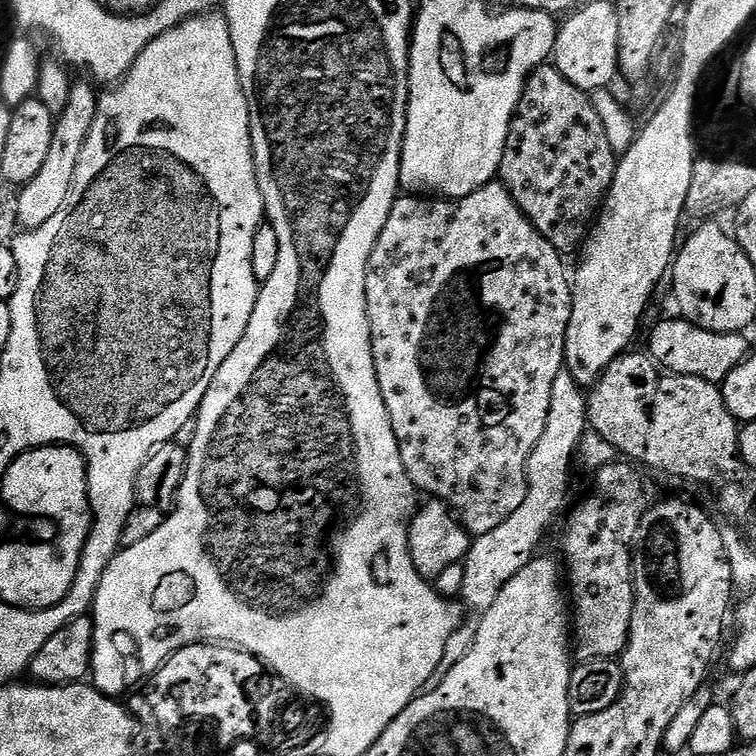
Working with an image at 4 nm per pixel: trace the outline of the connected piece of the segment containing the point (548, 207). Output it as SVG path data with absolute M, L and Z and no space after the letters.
M545 62L533 70L528 75L522 98L510 122L498 180L506 186L506 190L510 190L518 210L526 214L534 230L538 230L538 234L542 234L542 238L546 238L556 252L575 253L583 245L585 233L568 232L568 228L591 229L614 182L617 163L618 155L606 138L605 127L592 105L591 95L574 86L574 82L570 82L570 78L563 76L551 63Z

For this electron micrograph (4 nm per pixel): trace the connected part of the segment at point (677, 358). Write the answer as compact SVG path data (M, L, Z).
M657 319L656 324L647 333L647 355L656 361L663 371L672 372L676 376L702 378L706 382L720 386L724 379L749 356L747 335L744 332L711 332L702 330L698 325L686 319Z

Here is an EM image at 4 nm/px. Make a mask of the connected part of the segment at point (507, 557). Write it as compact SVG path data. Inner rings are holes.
M567 370L560 372L558 378L554 378L554 386L550 389L546 430L542 430L542 438L538 438L534 450L528 456L526 502L522 502L522 506L518 506L518 510L514 510L514 514L510 514L510 518L506 518L506 522L498 526L498 530L475 537L472 545L468 547L468 555L462 561L464 577L460 596L469 609L486 609L491 606L494 598L502 594L502 586L506 586L506 582L510 582L510 578L514 578L514 574L518 574L522 566L532 561L544 531L551 526L552 519L560 511L565 511L568 463L571 462L584 431L587 433L589 428L585 389Z

